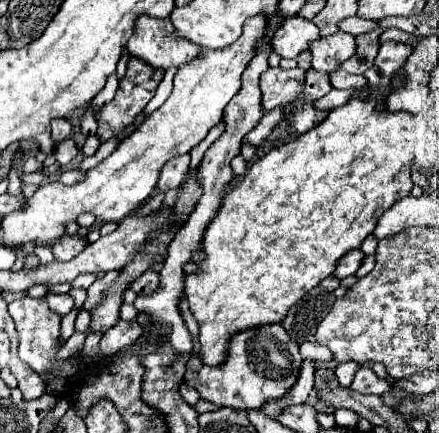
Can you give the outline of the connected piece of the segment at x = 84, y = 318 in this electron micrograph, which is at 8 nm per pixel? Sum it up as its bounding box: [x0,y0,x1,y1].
[75,309,90,333]

